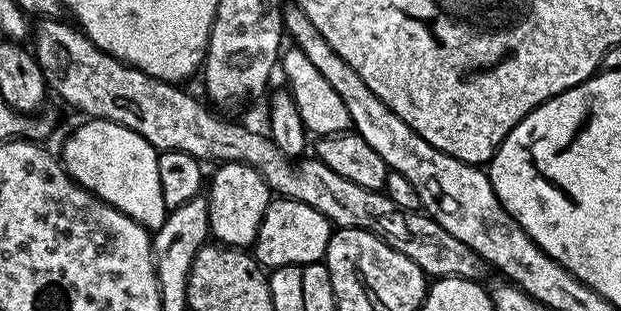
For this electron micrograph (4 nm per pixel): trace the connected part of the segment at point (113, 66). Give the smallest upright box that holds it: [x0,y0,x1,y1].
[32,19,488,281]

